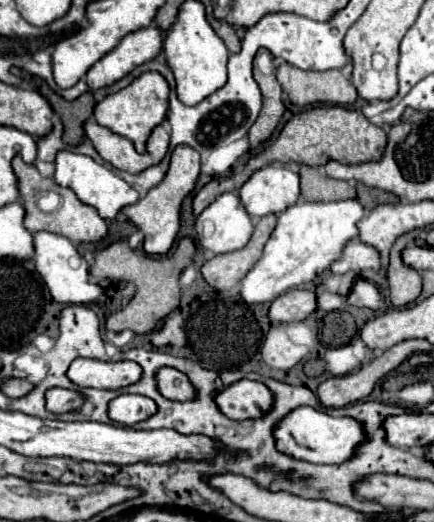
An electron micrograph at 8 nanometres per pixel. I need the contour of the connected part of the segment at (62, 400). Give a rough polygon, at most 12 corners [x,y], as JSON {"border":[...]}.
{"border":[[48,389],[50,413],[78,411],[82,397],[70,389]]}

